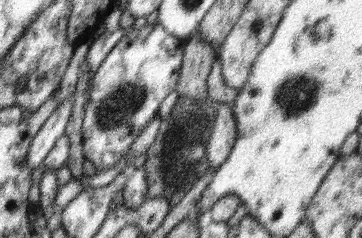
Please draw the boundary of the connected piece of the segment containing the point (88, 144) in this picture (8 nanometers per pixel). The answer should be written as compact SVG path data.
M151 18L150 22L135 32L128 30L101 62L93 76L89 99L83 112L85 116L82 128L84 159L91 162L97 171L105 171L113 168L116 162L121 162L131 150L133 142L139 138L153 118L158 116L159 105L178 85L186 42L187 38L177 38L169 34L154 18Z

